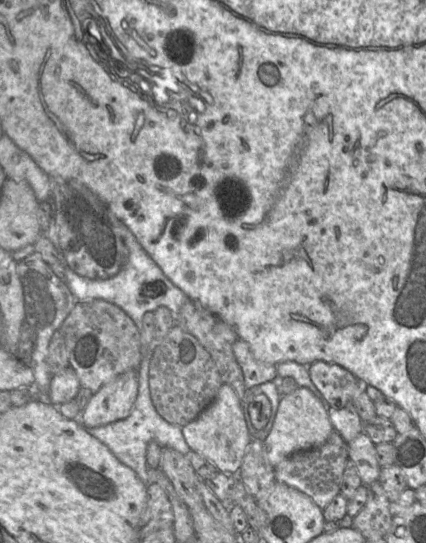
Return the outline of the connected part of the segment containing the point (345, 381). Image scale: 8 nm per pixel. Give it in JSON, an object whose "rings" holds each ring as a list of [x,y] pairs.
{"rings":[[[316,361],[307,367],[312,383],[328,407],[341,409],[365,390],[355,375],[336,363]]]}

